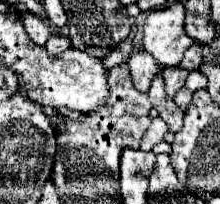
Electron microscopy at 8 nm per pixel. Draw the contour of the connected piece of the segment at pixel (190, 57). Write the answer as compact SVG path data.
M195 43L195 45L191 45L191 49L185 51L181 67L187 71L195 71L195 69L199 69L199 63L201 63L201 47L197 47L197 43Z

